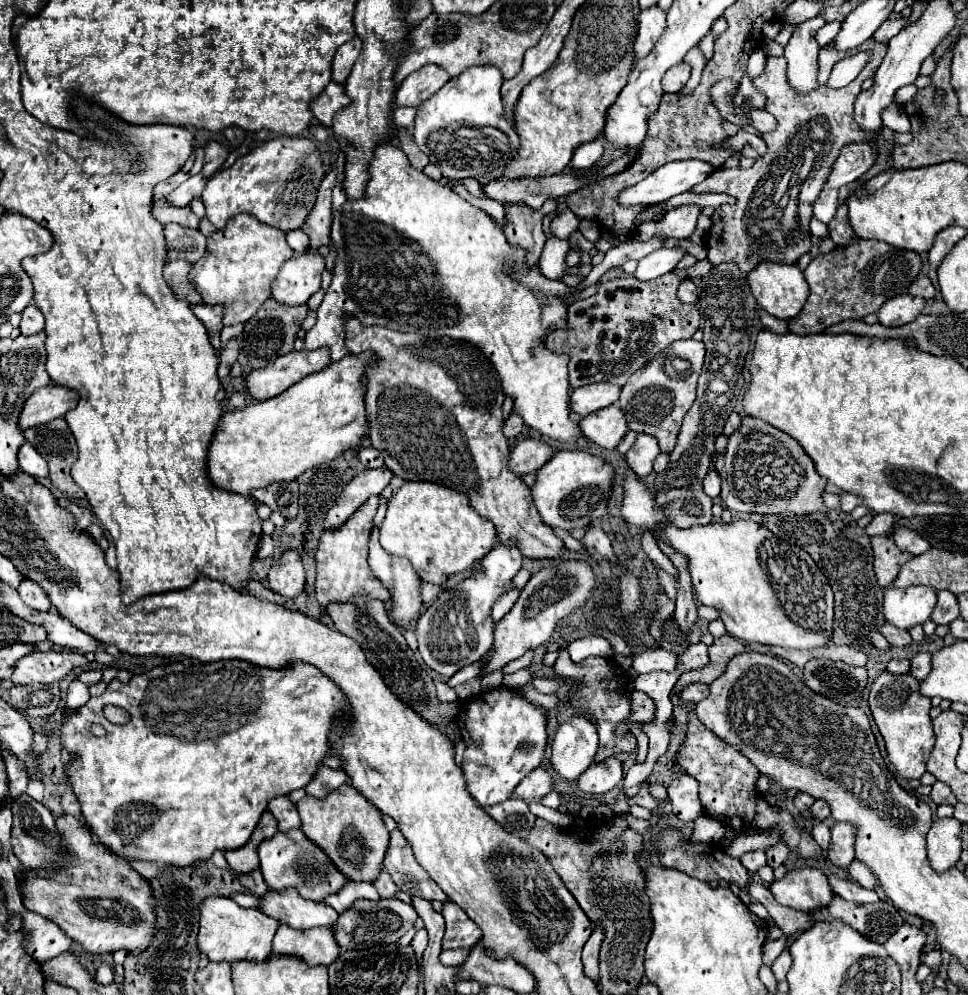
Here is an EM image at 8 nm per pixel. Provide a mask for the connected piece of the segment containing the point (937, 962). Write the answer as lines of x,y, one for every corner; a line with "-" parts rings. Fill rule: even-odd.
932,950
932,952
928,952
928,954
922,954
922,956
920,956
920,962
926,964
934,974
938,974
938,970
940,970
940,966
942,966
940,950

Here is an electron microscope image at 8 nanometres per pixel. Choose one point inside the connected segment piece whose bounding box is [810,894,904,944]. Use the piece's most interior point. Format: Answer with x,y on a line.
877,922

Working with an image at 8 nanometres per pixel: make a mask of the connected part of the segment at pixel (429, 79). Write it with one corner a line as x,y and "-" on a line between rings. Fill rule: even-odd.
424,66
404,78
396,92
398,106
414,106
420,108
428,98
432,98
446,82
450,80
448,72
440,66

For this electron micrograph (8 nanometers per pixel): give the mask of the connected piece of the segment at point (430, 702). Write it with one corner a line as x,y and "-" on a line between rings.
354,596
346,602
332,602
326,608
328,616
334,622
334,628
350,638
354,638
366,658
370,660
370,664
382,674
384,682
390,686
390,690
406,704
410,704
410,708
414,708
420,716
424,716
428,722
436,724
436,726
446,726
448,722
454,720
454,716
460,710
458,702
452,704
442,704
436,698
436,688
432,678
428,676
428,672
420,666
418,658
414,656
414,652
408,648
402,632
388,620
386,608
382,600
372,600
368,596

